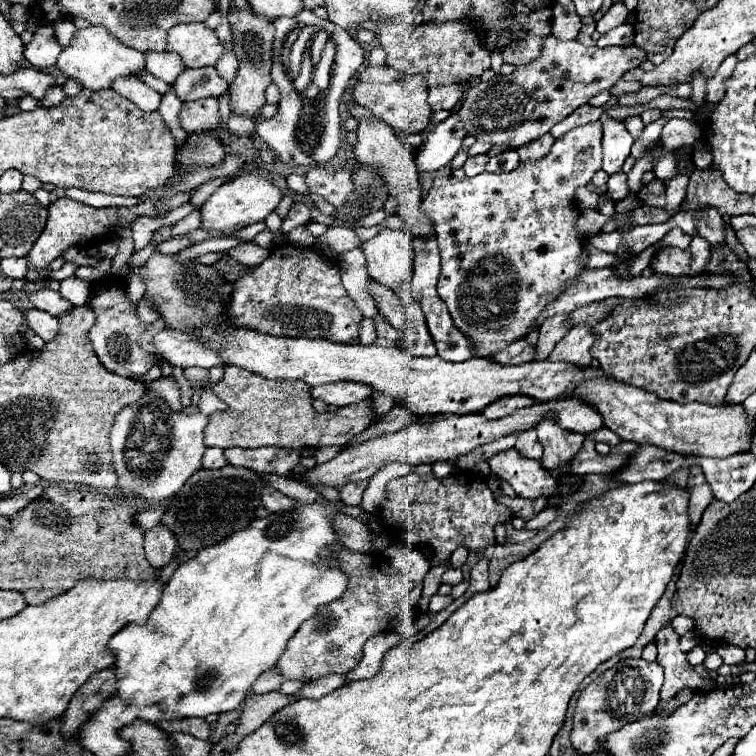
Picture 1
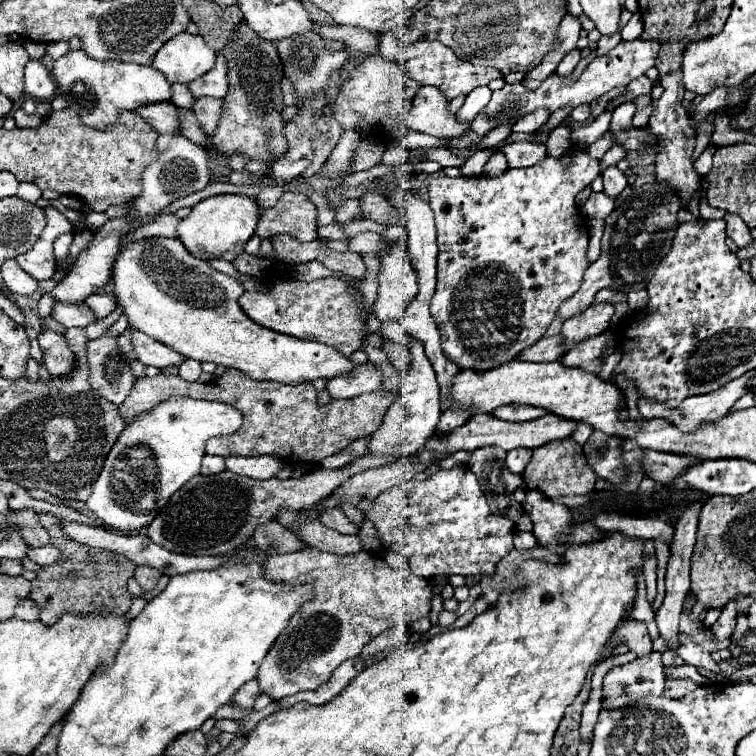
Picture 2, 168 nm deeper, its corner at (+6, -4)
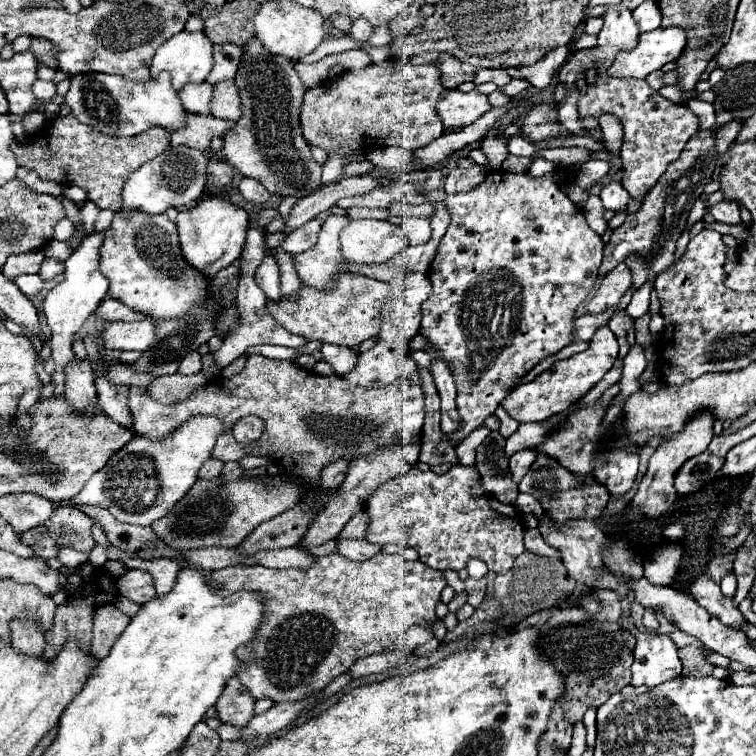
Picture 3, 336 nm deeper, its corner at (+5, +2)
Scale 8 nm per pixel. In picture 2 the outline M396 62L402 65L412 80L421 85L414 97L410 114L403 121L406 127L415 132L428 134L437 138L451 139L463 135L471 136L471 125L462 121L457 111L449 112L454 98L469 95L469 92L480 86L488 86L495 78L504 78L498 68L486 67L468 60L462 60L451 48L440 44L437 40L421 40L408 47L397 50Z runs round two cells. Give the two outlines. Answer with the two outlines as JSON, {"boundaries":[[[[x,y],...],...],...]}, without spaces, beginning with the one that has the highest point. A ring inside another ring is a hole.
{"boundaries":[[[[421,40],[408,47],[397,50],[396,62],[402,65],[412,80],[419,85],[433,86],[453,103],[459,95],[469,95],[469,92],[480,86],[488,86],[495,78],[504,78],[498,68],[486,67],[468,60],[462,60],[451,48],[440,44],[437,40]]],[[[421,85],[414,97],[410,114],[403,122],[412,131],[437,138],[471,136],[470,123],[462,121],[457,111],[449,112],[449,106],[452,108],[452,103],[437,88]]]]}

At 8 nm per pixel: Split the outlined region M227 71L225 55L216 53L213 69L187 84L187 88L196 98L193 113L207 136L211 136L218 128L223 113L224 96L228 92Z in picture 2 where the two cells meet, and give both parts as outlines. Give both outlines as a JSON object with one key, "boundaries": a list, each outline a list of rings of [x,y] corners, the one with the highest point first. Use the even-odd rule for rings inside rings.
{"boundaries":[[[[216,53],[216,61],[213,69],[200,76],[197,80],[187,84],[187,88],[196,99],[203,96],[222,98],[228,92],[228,65],[225,55]]],[[[203,96],[195,101],[193,113],[199,121],[200,128],[207,133],[207,136],[211,136],[218,128],[223,113],[223,103],[222,98],[209,96]]]]}

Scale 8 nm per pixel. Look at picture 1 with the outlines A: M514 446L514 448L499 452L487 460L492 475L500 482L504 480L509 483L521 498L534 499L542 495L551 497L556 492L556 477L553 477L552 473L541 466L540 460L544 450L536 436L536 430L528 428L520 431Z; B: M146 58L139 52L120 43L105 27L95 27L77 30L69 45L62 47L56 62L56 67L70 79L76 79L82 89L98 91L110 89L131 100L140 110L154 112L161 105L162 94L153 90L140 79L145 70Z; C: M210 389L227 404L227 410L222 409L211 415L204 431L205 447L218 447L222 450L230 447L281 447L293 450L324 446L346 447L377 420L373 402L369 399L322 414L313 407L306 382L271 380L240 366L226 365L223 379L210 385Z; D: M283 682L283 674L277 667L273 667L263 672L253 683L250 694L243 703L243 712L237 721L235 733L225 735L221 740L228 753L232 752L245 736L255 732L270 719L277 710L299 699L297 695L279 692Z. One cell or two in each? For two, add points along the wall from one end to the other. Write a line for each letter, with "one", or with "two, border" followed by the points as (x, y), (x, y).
A: two, border (514, 448), (528, 458), (539, 460)
B: two, border (139, 76), (134, 74), (123, 75), (117, 78), (110, 85), (110, 88)
C: one
D: two, border (278, 691), (272, 689), (263, 693), (250, 693)

